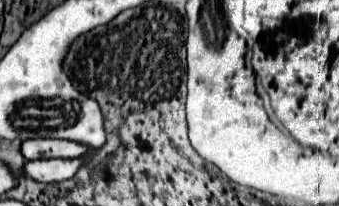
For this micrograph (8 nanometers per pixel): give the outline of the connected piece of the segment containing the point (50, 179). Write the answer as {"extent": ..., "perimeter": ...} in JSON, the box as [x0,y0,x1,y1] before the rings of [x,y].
{"extent":[24,157,82,183],"perimeter":[[[82,157],[80,159],[42,159],[42,161],[26,161],[24,163],[24,175],[32,181],[38,183],[58,183],[64,179],[74,177],[74,173],[78,171],[78,167],[82,165]]]}

